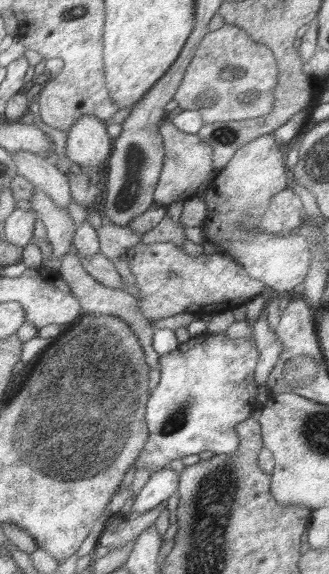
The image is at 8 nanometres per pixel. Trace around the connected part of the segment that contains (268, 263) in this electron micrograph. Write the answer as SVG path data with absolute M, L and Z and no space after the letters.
M254 137L234 153L226 167L208 185L204 195L206 219L200 227L206 241L216 243L222 253L228 253L240 261L252 279L270 285L270 289L280 295L292 291L308 275L312 257L310 241L304 235L258 235L256 231L246 229L244 223L256 223L266 211L270 197L290 187L290 177L290 169L286 167L280 145L274 141L274 137Z

